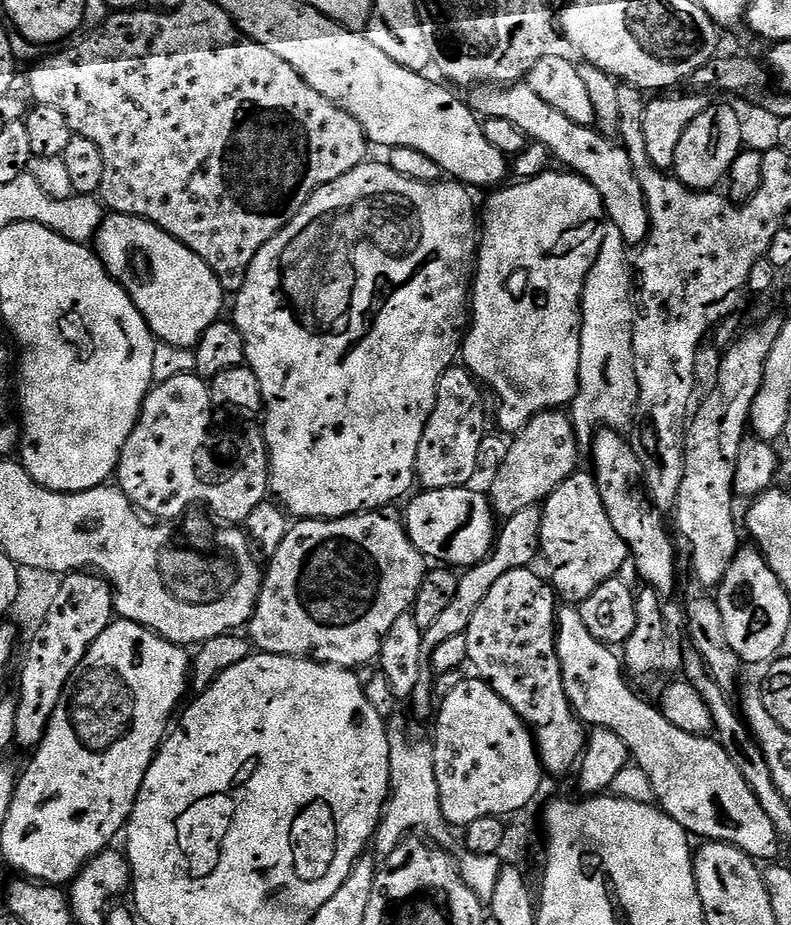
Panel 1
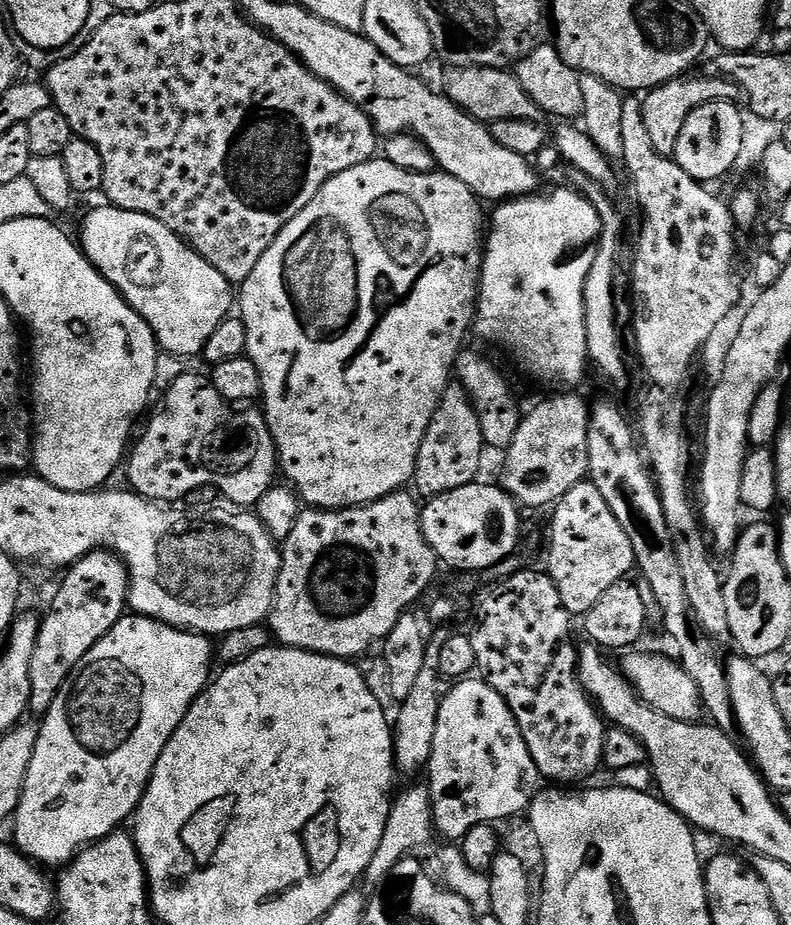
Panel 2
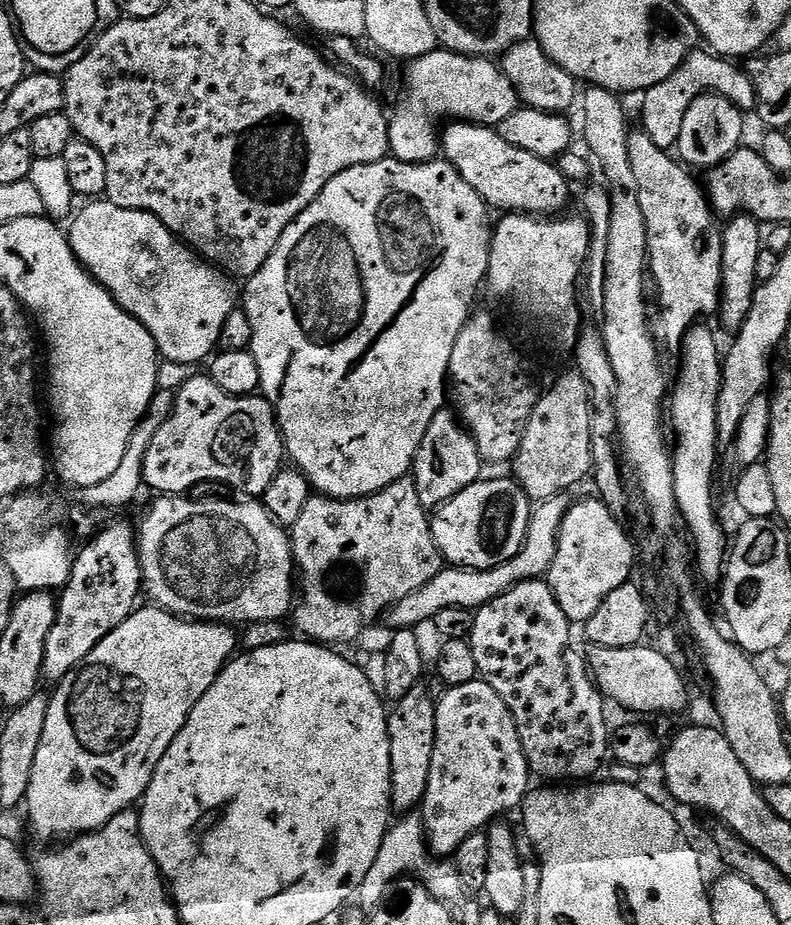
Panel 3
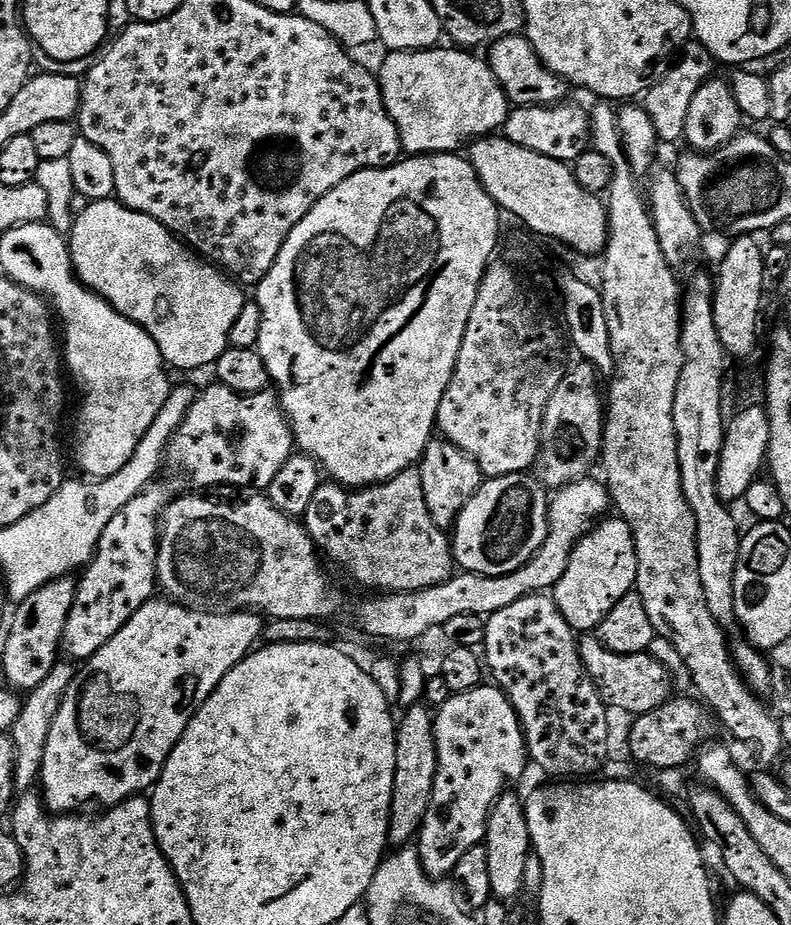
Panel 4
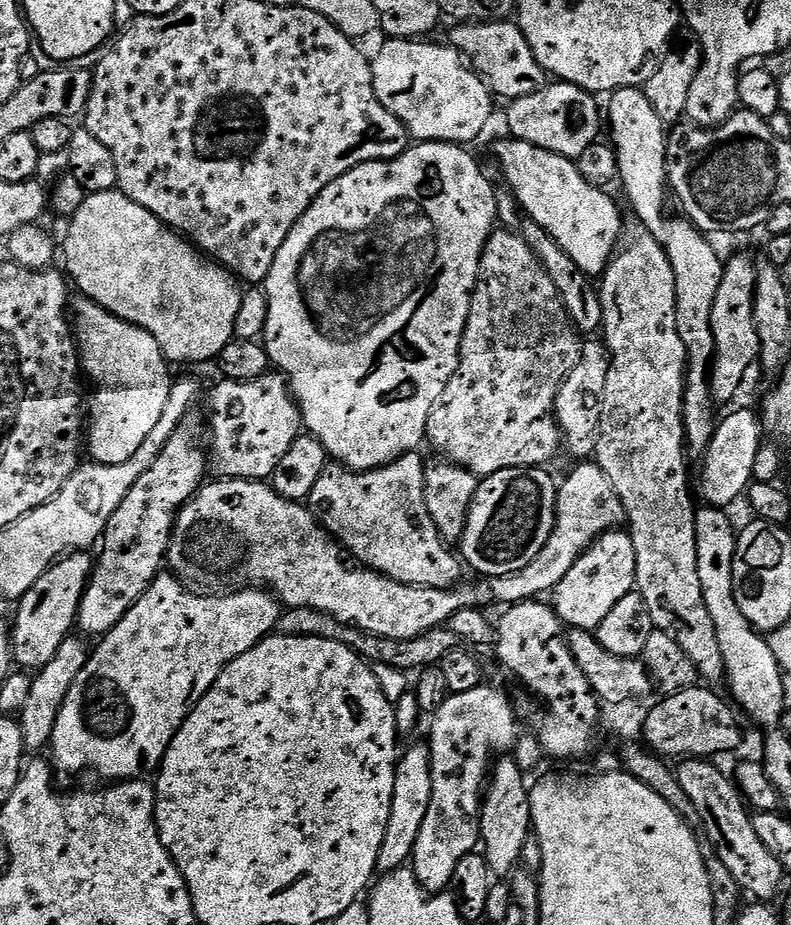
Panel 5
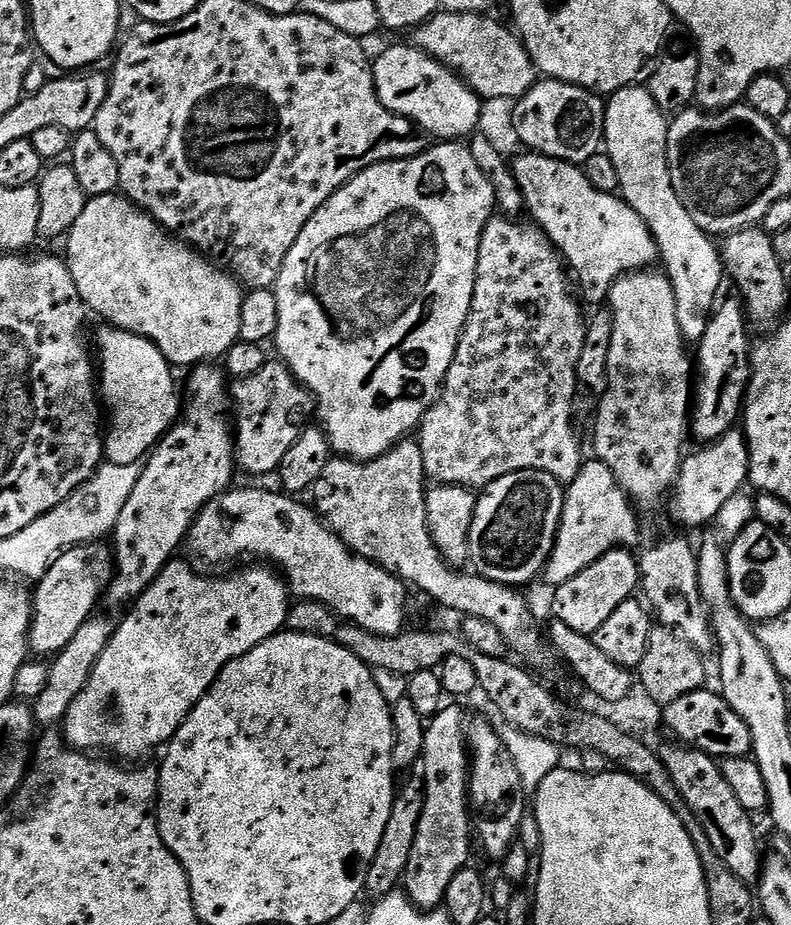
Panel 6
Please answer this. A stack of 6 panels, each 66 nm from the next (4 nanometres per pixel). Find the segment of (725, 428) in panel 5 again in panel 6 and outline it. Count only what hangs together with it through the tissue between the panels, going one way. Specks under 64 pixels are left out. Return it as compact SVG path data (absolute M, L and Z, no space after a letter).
M733 430L727 432L722 438L718 438L717 440L711 441L707 446L701 447L704 448L701 452L696 452L691 456L691 454L685 455L680 462L680 472L676 476L676 483L670 492L670 504L672 500L672 516L677 520L680 524L685 524L688 528L700 528L703 524L711 525L713 521L715 521L716 515L718 514L718 510L722 510L722 506L726 506L726 502L730 502L730 498L734 498L735 496L741 495L742 489L740 487L745 487L748 484L748 440L744 436L743 431Z

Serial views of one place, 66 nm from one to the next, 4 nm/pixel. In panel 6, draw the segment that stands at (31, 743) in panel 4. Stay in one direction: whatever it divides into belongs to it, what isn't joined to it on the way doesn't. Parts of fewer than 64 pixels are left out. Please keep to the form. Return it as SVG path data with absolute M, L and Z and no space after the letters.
M93 615L87 624L83 624L78 629L78 634L74 634L74 638L70 638L70 642L66 642L64 649L51 657L48 681L40 696L36 697L34 701L34 720L37 725L59 725L63 721L64 715L70 710L70 706L82 694L82 686L86 686L98 658L102 658L102 650L106 650L110 638L116 632L117 621L100 615Z

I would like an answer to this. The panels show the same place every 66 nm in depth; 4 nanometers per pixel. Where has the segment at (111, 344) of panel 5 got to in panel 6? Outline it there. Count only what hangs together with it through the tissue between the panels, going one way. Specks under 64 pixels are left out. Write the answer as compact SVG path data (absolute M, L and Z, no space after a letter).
M104 326L104 329L96 336L96 344L100 347L100 360L98 356L98 392L102 397L103 403L106 405L108 403L108 408L106 412L106 435L104 438L104 454L107 460L107 463L117 464L118 466L130 466L131 464L140 464L141 461L145 459L151 453L152 449L160 443L160 439L166 435L168 429L176 423L180 410L182 407L182 396L178 391L178 384L176 388L176 380L172 377L172 372L174 373L173 365L169 364L166 357L160 353L158 346L152 341L147 340L145 336L139 336L133 332L127 332L121 328L113 328L111 326Z

